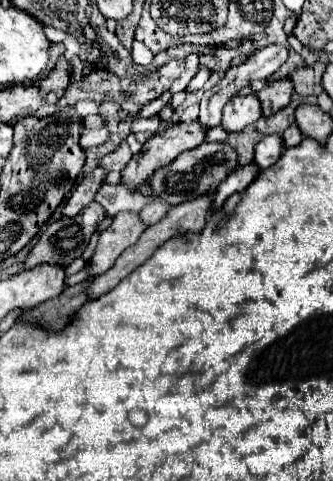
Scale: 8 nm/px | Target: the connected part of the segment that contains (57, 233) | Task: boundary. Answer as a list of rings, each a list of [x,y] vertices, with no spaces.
[[[93,202],[93,204],[89,204],[87,208],[83,208],[83,210],[77,214],[77,218],[67,218],[67,216],[63,216],[63,218],[51,222],[51,224],[41,232],[37,244],[33,246],[31,254],[27,256],[25,268],[35,268],[35,266],[39,266],[39,264],[57,264],[57,266],[67,268],[75,258],[81,258],[81,254],[83,254],[83,250],[87,248],[89,238],[91,238],[91,234],[93,234],[93,230],[95,230],[95,224],[99,224],[101,220],[103,220],[103,208],[101,208],[101,204]]]

